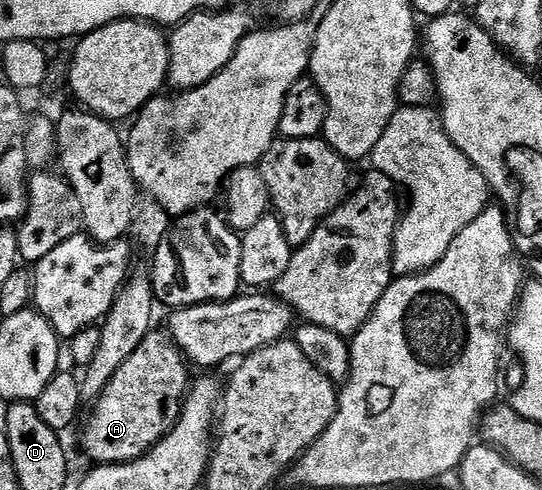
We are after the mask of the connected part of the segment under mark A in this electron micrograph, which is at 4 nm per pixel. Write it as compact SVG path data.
M152 332L145 336L141 344L137 344L137 352L117 368L117 376L109 380L105 392L95 399L91 419L83 430L83 450L95 464L114 464L116 462L132 462L145 452L154 448L160 440L175 427L175 421L183 411L183 400L193 381L189 363L183 357L183 351L176 346L170 333Z

